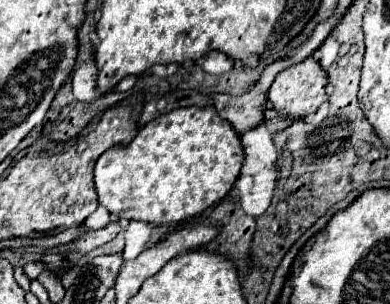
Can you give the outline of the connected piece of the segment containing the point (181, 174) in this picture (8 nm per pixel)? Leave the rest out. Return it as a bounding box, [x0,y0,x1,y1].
[94,108,244,226]

